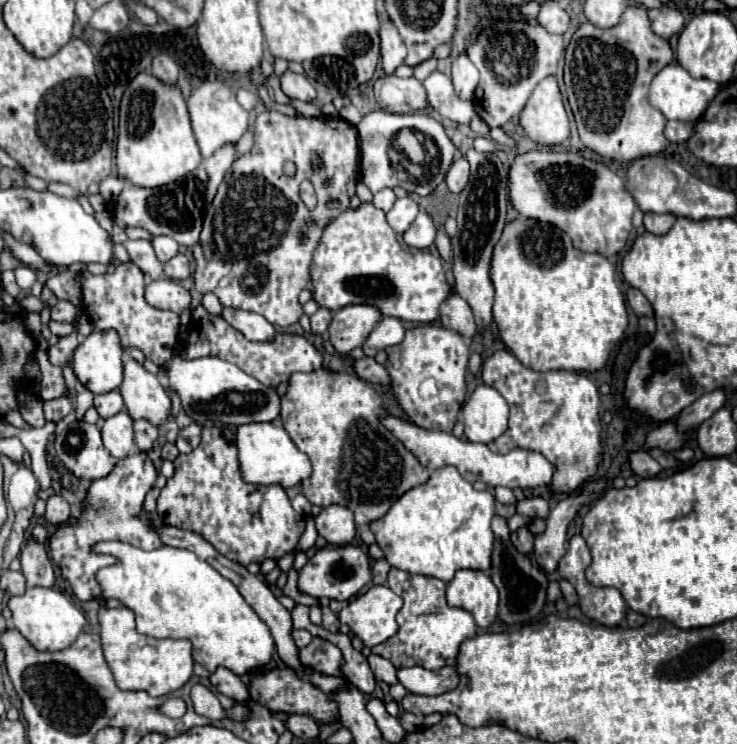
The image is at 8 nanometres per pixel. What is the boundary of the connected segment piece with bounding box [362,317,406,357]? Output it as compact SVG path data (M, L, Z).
M382 317L378 321L378 325L372 329L372 333L368 335L366 343L362 345L364 355L374 357L380 349L386 349L390 345L398 345L404 339L404 325L400 319L396 317Z

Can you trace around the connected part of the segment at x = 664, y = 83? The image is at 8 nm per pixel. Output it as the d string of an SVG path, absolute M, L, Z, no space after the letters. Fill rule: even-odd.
M670 63L654 77L650 85L650 103L660 109L666 119L696 121L704 113L704 107L708 107L708 103L716 97L716 91L720 91L718 83L712 83L708 79L696 79L678 63Z

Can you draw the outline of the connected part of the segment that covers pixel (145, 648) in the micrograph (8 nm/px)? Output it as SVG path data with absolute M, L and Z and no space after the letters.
M126 607L100 609L100 637L106 663L124 691L148 691L152 697L180 689L192 677L192 643L188 639L154 639L140 635L134 627L134 613Z

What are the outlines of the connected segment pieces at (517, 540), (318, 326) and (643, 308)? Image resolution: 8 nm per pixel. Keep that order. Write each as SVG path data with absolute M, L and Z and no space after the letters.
M524 527L524 529L518 529L516 533L512 533L512 545L514 545L520 553L528 555L528 553L534 551L534 535L532 535L526 527Z
M318 309L312 317L310 317L310 323L312 323L312 333L316 333L316 335L322 335L322 333L326 333L326 329L328 329L328 325L330 325L330 321L332 321L332 313L328 311L328 309Z
M630 287L626 291L626 301L630 305L632 311L636 311L636 315L652 315L652 305L648 303L648 299L642 295L642 291Z

